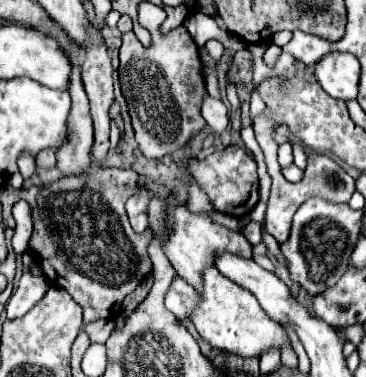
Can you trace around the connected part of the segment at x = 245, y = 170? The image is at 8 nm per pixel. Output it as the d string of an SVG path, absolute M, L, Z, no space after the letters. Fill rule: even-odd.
M237 145L215 151L207 159L199 161L195 179L197 179L199 187L201 187L201 191L209 197L215 211L219 211L219 213L245 215L255 207L255 203L259 199L259 193L257 193L257 163L253 161L251 155L245 153L245 149L241 149ZM251 191L253 191L253 199L249 199ZM247 199L249 199L249 207L241 207L241 213L239 213L237 207L243 205Z

